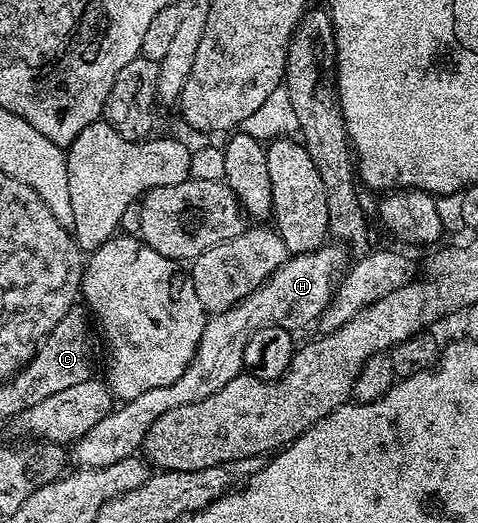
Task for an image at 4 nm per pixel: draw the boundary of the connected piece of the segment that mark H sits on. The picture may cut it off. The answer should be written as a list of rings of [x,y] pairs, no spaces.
[[[328,242],[323,247],[300,256],[292,255],[260,288],[253,290],[253,294],[246,296],[237,306],[214,313],[208,319],[199,350],[185,374],[181,374],[181,378],[177,378],[177,382],[169,386],[145,390],[145,394],[137,394],[137,398],[124,400],[112,407],[110,414],[101,418],[97,426],[74,441],[74,463],[80,468],[100,468],[113,466],[113,462],[121,462],[121,458],[136,455],[142,449],[145,434],[149,434],[149,426],[153,426],[153,422],[157,422],[157,418],[161,418],[165,410],[189,406],[189,402],[201,402],[201,398],[217,394],[217,390],[221,390],[225,382],[244,371],[245,346],[258,328],[276,324],[288,330],[296,330],[295,328],[314,325],[337,291],[337,281],[344,275],[347,256],[349,257],[348,249],[335,242]]]

